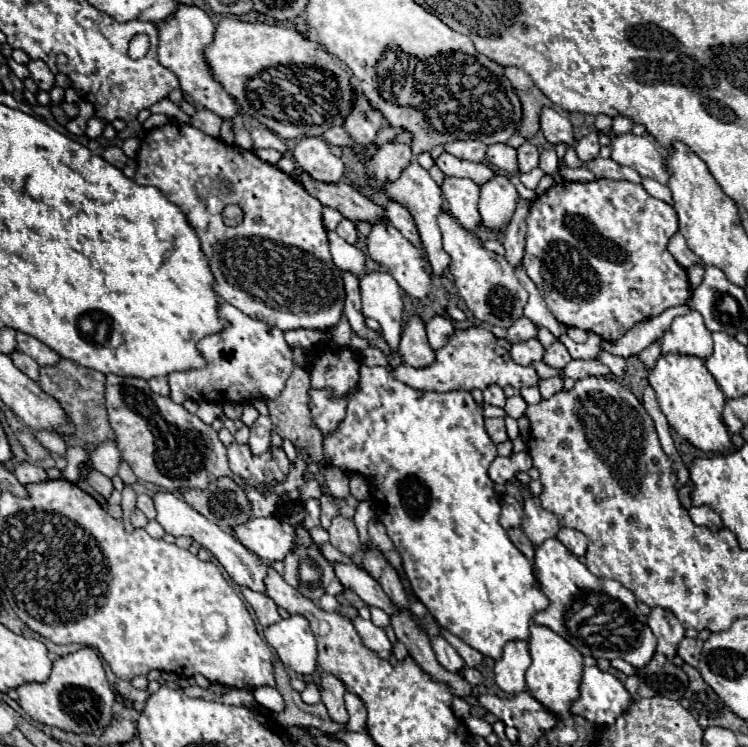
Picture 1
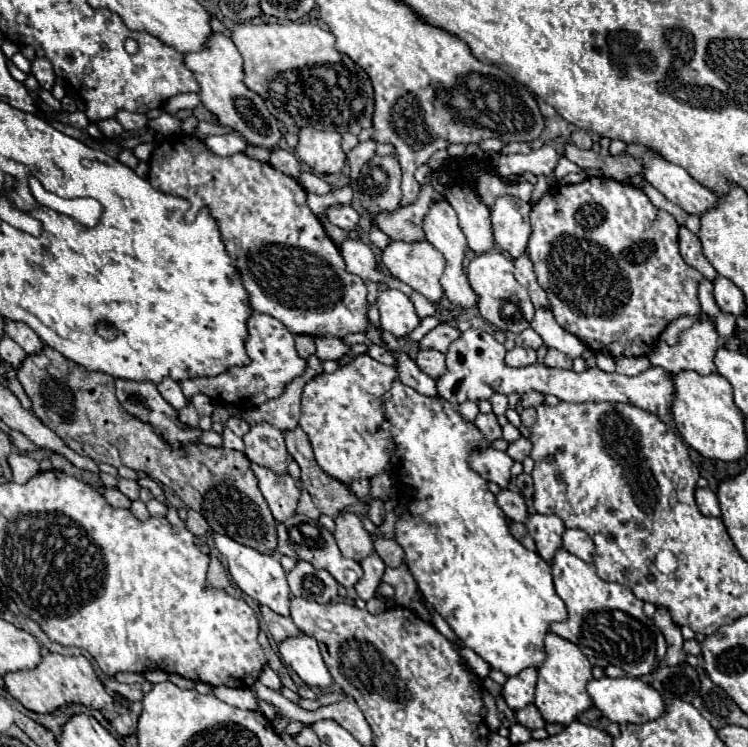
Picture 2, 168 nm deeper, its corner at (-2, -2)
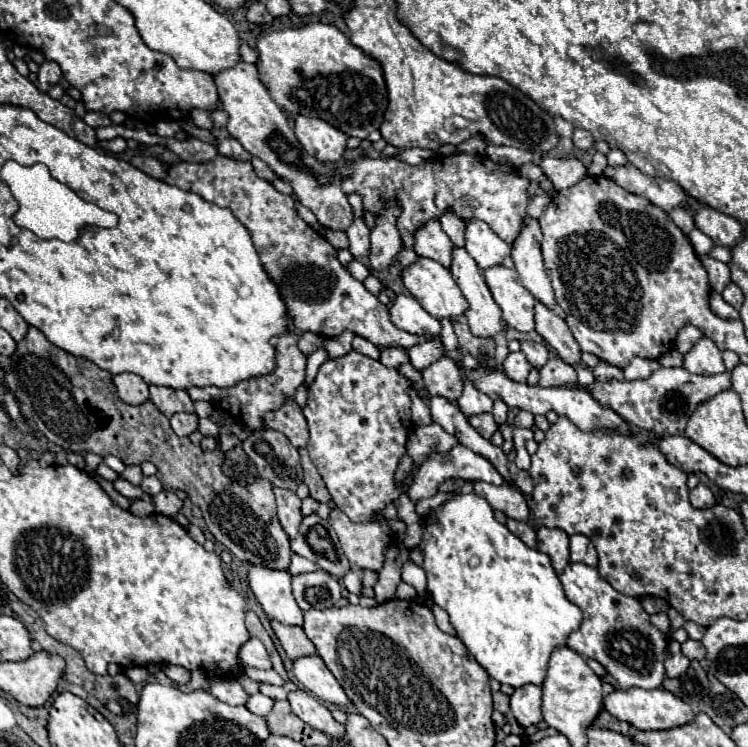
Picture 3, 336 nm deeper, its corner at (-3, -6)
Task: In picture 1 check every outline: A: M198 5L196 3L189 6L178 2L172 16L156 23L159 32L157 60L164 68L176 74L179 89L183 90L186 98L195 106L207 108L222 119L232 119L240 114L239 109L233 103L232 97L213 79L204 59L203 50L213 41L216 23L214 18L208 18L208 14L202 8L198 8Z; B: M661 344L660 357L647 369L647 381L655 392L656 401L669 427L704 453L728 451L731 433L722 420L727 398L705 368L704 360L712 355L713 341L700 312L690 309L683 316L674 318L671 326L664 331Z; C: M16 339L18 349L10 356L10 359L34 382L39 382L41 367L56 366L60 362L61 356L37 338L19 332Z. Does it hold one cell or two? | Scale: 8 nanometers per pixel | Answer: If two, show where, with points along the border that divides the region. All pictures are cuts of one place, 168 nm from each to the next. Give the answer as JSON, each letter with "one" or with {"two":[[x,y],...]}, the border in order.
{"A":"one","B":{"two":[[661,353],[679,351],[689,355],[696,355],[703,361]]},"C":{"two":[[17,351],[19,350],[29,355],[40,367]]}}

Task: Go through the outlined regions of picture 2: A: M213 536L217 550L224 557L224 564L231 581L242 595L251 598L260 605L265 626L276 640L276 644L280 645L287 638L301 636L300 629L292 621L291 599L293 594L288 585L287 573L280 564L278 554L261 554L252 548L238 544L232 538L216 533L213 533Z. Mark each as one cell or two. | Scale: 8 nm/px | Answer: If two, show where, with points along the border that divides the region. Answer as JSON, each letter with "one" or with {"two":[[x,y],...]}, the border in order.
{"A":{"two":[[260,606],[266,605],[273,611],[290,617]]}}

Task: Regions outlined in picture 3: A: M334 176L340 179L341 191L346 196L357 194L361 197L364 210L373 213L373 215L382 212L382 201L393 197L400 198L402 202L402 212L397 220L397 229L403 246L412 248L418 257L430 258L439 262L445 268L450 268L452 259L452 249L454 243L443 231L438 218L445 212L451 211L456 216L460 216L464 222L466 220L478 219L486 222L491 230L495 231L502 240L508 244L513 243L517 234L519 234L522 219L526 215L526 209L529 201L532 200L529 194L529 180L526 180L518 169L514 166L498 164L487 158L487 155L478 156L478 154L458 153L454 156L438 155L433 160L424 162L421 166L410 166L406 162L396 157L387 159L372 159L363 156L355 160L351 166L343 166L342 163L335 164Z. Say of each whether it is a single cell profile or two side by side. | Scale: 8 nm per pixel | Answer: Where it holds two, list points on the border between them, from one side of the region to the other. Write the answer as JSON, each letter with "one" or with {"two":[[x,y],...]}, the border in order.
{"A":{"two":[[437,219],[431,217],[413,232],[412,247]]}}

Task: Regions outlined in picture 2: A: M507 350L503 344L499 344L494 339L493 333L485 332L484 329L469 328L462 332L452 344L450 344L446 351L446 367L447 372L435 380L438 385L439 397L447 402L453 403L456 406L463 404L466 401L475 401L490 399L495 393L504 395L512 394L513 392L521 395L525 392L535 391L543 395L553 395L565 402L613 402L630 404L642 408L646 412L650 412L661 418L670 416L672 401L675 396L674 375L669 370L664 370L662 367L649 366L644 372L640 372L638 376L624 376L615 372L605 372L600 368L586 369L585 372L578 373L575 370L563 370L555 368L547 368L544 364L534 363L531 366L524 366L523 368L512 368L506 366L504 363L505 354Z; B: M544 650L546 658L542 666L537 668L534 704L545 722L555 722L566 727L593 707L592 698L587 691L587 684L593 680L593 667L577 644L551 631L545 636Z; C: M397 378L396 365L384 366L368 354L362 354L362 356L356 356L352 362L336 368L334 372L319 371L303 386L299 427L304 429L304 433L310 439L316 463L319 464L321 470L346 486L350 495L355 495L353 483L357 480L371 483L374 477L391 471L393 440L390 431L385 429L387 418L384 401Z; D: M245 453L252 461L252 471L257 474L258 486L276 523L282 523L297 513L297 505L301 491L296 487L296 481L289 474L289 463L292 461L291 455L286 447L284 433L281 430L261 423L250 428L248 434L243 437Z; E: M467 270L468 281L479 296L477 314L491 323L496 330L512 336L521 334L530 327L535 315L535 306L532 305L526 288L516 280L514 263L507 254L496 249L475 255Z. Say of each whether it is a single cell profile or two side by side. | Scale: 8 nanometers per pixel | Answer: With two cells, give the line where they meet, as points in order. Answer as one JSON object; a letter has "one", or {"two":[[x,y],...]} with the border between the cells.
{"A":"one","B":"one","C":"one","D":{"two":[[253,463],[255,462],[258,465],[269,468],[276,473],[288,473]]},"E":"one"}

